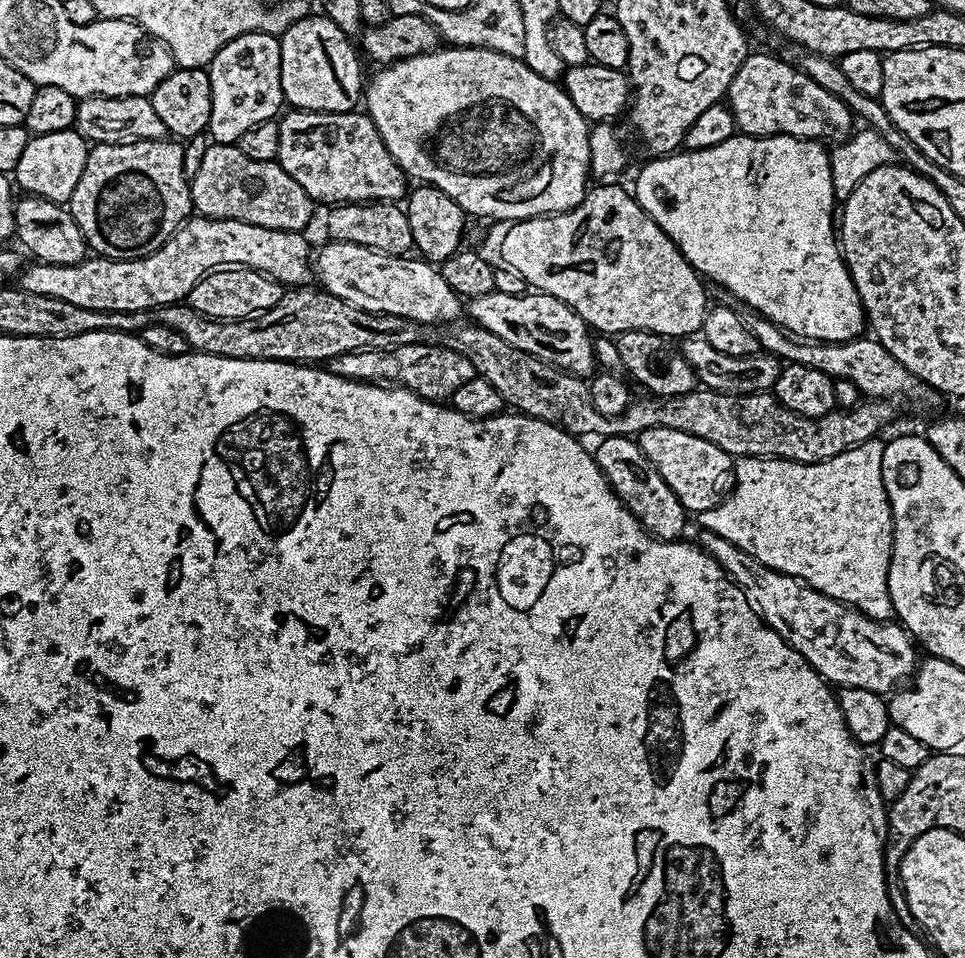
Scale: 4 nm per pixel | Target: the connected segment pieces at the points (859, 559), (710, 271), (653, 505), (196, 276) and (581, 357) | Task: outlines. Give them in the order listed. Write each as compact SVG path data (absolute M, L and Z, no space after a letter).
M880 438L867 440L865 444L859 444L838 454L838 458L830 458L826 462L817 464L803 464L793 460L765 460L763 456L741 456L735 461L736 484L732 487L732 491L724 497L724 501L718 506L699 513L698 520L701 524L699 527L705 532L713 532L734 542L734 546L738 546L742 550L746 550L746 554L758 558L758 562L778 570L784 576L793 576L803 580L814 590L835 600L841 600L843 604L847 604L849 608L856 608L862 614L869 616L871 620L891 621L894 613L892 599L888 593L888 567L892 557L892 508L888 505L888 495L884 489L884 471L882 470L884 445L885 441Z
M737 134L731 136L726 142L722 142L718 146L710 146L709 148L703 148L702 150L694 150L689 152L687 150L677 150L670 156L662 156L659 158L649 159L648 165L641 170L636 176L636 188L634 187L634 195L636 200L642 206L642 210L646 210L646 214L650 214L650 218L654 218L654 222L658 222L658 226L662 226L662 230L670 237L678 247L680 247L680 253L687 258L692 267L696 269L697 273L701 277L713 280L713 285L722 287L726 289L730 294L734 294L738 299L743 302L743 304L748 305L749 308L754 312L759 312L760 315L766 317L767 320L772 320L779 328L783 328L785 332L797 337L803 338L805 340L810 340L813 342L823 342L825 344L844 344L848 340L857 339L861 335L860 332L865 331L866 328L866 317L864 315L864 307L860 301L860 295L858 290L854 286L852 281L852 275L848 273L848 265L844 262L844 257L842 255L842 249L838 243L838 232L834 227L834 216L832 220L832 204L837 203L835 196L835 190L832 187L831 180L831 158L829 156L829 149L825 147L823 143L819 140L803 140L800 136L745 136L743 134Z
M606 436L597 444L600 445L594 448L596 465L630 514L634 514L634 518L638 518L641 526L656 540L681 539L690 520L689 513L684 511L682 502L678 502L678 494L662 482L662 474L658 474L646 454L642 454L639 443L631 436Z
M197 215L195 218L189 218L180 225L178 231L174 233L169 240L160 247L158 251L149 256L143 256L137 260L106 260L103 258L85 258L80 264L71 264L70 266L58 266L57 264L33 263L33 268L28 273L25 271L19 277L19 287L30 290L30 294L46 294L54 298L62 298L62 302L74 302L74 306L86 306L86 310L102 310L103 312L146 312L154 308L159 308L161 304L181 303L188 295L190 290L203 276L209 272L217 271L229 266L239 266L241 268L253 268L255 272L261 272L263 276L268 276L271 280L276 280L282 286L304 286L309 283L308 279L313 279L314 268L310 263L310 252L308 256L308 240L304 232L287 232L286 230L270 230L266 226L254 226L250 222L238 222L237 220L211 220L209 216Z
M495 291L467 301L466 312L479 327L490 330L490 334L498 334L502 342L510 342L510 346L526 350L526 354L534 354L534 358L553 364L563 372L588 378L597 371L588 323L553 295L537 292L512 295Z

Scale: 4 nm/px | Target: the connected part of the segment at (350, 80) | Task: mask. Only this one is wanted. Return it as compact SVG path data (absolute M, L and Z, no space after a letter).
M311 14L305 15L303 18L296 20L295 22L293 22L293 24L288 27L288 29L285 30L285 32L282 33L282 35L279 37L279 41L280 41L280 73L282 74L282 90L284 91L284 98L285 101L287 101L287 103L291 105L291 107L293 109L302 111L302 112L355 112L357 111L357 109L359 109L361 107L362 104L362 93L365 91L366 88L366 80L365 77L360 77L360 60L361 57L358 55L357 52L357 56L356 57L356 52L354 49L352 49L352 44L353 41L347 36L347 34L345 34L345 32L340 29L335 22L333 22L333 20L328 19L327 16L323 15L323 14L317 14L317 16L311 16Z

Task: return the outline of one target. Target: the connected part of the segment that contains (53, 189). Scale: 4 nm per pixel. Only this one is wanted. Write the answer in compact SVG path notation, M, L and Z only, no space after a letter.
M75 130L33 135L26 150L22 150L22 158L18 158L18 166L14 173L15 187L19 191L21 188L21 193L40 196L44 200L54 201L55 204L67 205L74 194L74 186L78 186L78 178L82 178L89 151L89 141Z

